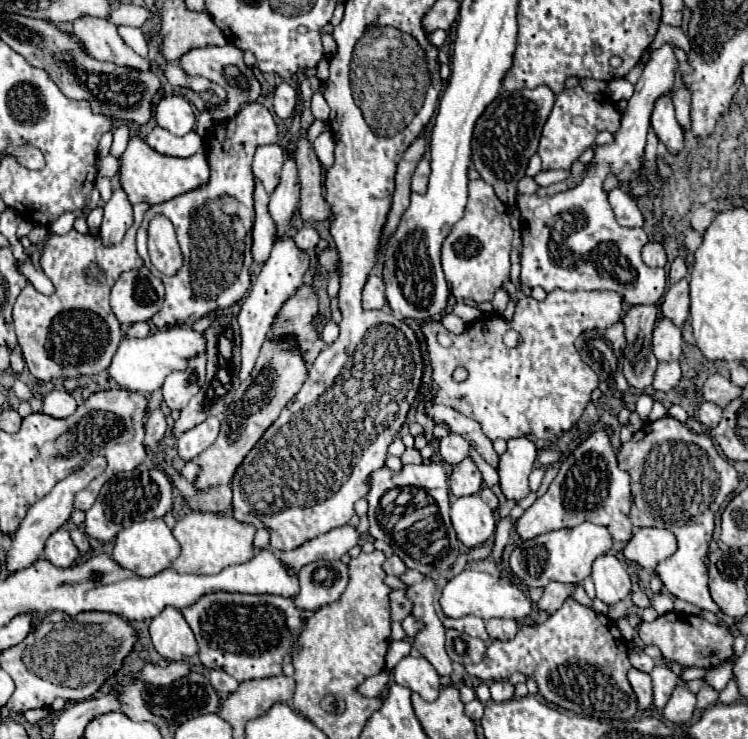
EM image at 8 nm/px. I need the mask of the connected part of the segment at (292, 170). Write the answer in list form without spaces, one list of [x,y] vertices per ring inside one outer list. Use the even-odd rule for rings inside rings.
[[[287,157],[281,173],[281,183],[271,193],[271,203],[269,203],[269,215],[277,225],[277,239],[283,239],[285,235],[289,235],[291,219],[297,211],[297,203],[299,203],[297,167],[293,157]]]

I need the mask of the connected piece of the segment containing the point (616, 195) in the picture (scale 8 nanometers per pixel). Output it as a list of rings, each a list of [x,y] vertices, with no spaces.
[[[623,187],[611,189],[609,205],[611,205],[619,225],[623,225],[623,227],[641,227],[643,225],[643,215],[641,215],[635,199]]]

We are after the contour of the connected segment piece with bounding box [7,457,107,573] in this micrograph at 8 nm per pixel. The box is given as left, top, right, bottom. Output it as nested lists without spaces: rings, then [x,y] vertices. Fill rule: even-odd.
[[[103,457],[91,459],[85,467],[81,467],[79,471],[75,471],[75,473],[71,473],[69,477],[65,477],[63,481],[59,481],[59,483],[51,489],[51,493],[49,493],[47,497],[43,497],[39,503],[35,503],[35,505],[27,511],[27,515],[25,515],[25,519],[21,521],[17,533],[13,535],[13,547],[11,547],[9,553],[7,553],[7,571],[11,571],[11,573],[13,573],[13,571],[19,571],[19,569],[29,567],[31,563],[35,563],[35,561],[39,559],[39,555],[43,553],[43,547],[45,547],[47,537],[49,537],[53,531],[57,531],[59,527],[63,527],[63,525],[71,519],[75,495],[77,495],[79,491],[83,491],[97,475],[101,475],[101,473],[105,471],[105,467],[107,467],[107,461],[105,461]]]

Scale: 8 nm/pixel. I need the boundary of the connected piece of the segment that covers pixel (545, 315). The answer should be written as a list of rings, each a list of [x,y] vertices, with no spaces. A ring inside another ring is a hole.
[[[551,291],[551,293],[547,293],[547,297],[545,297],[543,301],[537,301],[537,299],[533,299],[533,297],[521,297],[521,299],[517,301],[517,309],[515,309],[515,315],[513,315],[511,321],[503,319],[503,315],[499,315],[499,313],[483,313],[477,321],[469,323],[461,335],[449,333],[449,331],[447,331],[439,321],[435,321],[435,319],[433,319],[433,321],[423,321],[423,323],[421,323],[421,333],[423,333],[425,343],[427,343],[427,353],[429,353],[431,367],[433,367],[433,381],[435,381],[435,385],[437,385],[435,391],[433,391],[433,399],[431,399],[431,401],[433,401],[433,403],[447,405],[447,407],[453,407],[455,411],[463,413],[465,417],[477,421],[477,423],[481,425],[483,433],[485,433],[491,441],[495,441],[495,439],[523,437],[523,435],[533,435],[533,437],[539,437],[539,439],[555,439],[555,437],[559,437],[563,431],[569,431],[569,429],[579,421],[583,409],[585,409],[587,403],[591,401],[591,391],[599,385],[599,377],[595,375],[595,371],[593,371],[591,367],[587,367],[587,365],[581,361],[581,357],[579,357],[579,353],[577,353],[575,345],[573,345],[575,339],[577,339],[583,331],[587,331],[587,329],[609,327],[609,325],[617,323],[619,319],[621,319],[621,297],[619,297],[617,293],[613,293],[613,291],[589,291],[589,293],[587,293],[587,291],[575,291],[575,293],[569,293],[569,291]],[[509,329],[515,329],[515,331],[519,333],[519,337],[521,337],[521,343],[519,343],[517,347],[507,347],[507,345],[503,343],[503,335],[505,335],[505,331],[509,331]],[[441,333],[445,333],[445,335],[451,339],[451,345],[449,345],[449,347],[443,347],[443,345],[439,343],[437,337],[439,337]],[[457,367],[467,369],[467,379],[465,379],[465,381],[455,381],[455,379],[453,379],[453,371],[455,371]]]

